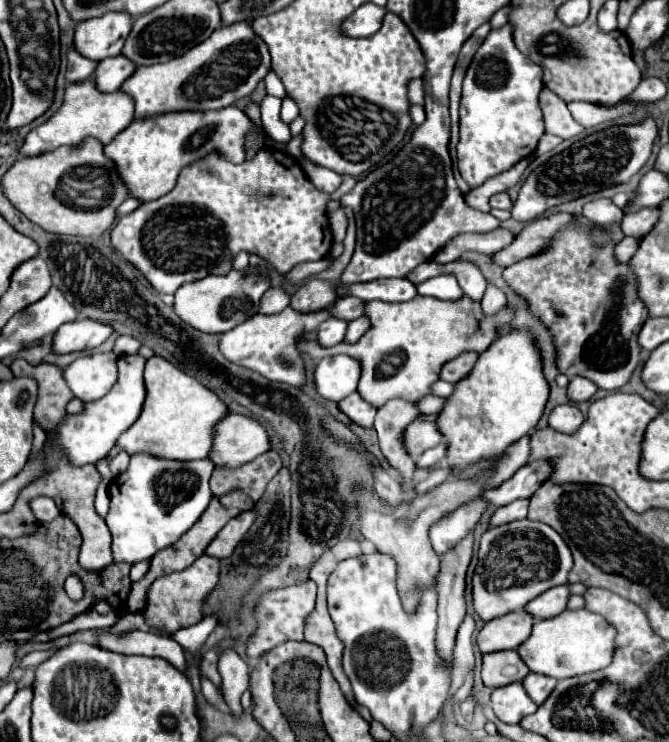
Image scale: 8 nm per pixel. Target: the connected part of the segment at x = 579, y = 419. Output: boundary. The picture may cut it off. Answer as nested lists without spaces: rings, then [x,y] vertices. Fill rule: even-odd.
[[[568,402],[568,404],[556,406],[552,410],[548,422],[550,422],[550,428],[554,428],[558,432],[574,432],[584,422],[584,414],[578,410],[576,404]]]

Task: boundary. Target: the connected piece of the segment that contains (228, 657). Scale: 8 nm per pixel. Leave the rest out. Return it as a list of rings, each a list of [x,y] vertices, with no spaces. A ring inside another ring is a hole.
[[[224,650],[224,652],[220,654],[218,670],[220,670],[220,674],[222,674],[224,700],[226,700],[228,708],[232,710],[232,714],[234,714],[234,716],[240,716],[240,714],[242,714],[240,696],[244,694],[244,690],[248,690],[250,670],[248,670],[246,662],[244,662],[234,650]]]

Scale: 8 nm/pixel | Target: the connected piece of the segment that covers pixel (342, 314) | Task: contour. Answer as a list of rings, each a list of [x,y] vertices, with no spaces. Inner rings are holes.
[[[348,296],[348,298],[342,298],[334,304],[334,310],[332,310],[332,316],[334,318],[344,318],[344,320],[356,320],[360,316],[364,316],[364,300],[358,300],[354,296]]]

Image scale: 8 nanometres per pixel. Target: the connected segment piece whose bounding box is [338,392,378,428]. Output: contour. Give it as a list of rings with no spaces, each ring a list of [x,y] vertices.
[[[352,392],[350,396],[346,396],[344,400],[340,400],[340,410],[346,414],[346,416],[350,416],[350,420],[352,422],[356,422],[356,424],[360,424],[360,426],[364,426],[364,428],[370,428],[372,426],[372,420],[374,420],[374,416],[376,416],[376,406],[372,406],[372,404],[368,404],[358,392]]]

